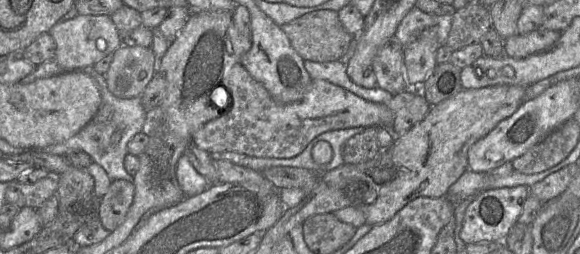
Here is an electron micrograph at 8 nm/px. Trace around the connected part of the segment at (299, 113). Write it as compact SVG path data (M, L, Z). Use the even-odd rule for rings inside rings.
M241 63L234 64L224 74L222 86L229 97L228 109L223 94L217 95L217 105L223 107L224 112L216 119L202 125L192 136L192 143L209 153L216 151L230 151L253 157L264 158L292 158L300 154L306 146L318 135L332 131L353 127L393 127L396 113L406 107L415 97L416 90L408 90L396 94L388 103L374 103L364 100L354 93L332 84L327 80L312 80L303 98L297 102L281 104L276 102L266 88L255 80Z

